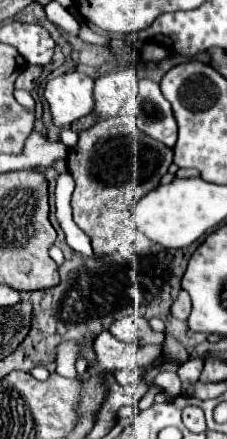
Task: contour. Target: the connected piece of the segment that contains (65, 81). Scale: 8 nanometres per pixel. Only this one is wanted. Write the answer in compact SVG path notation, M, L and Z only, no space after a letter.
M76 71L70 75L60 75L46 83L44 97L50 105L52 123L56 127L68 127L94 109L92 85L92 77Z

